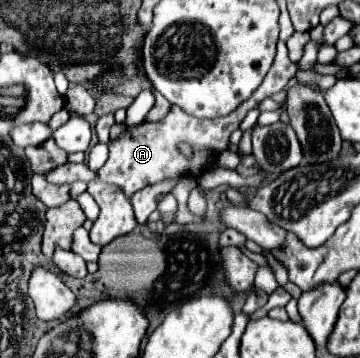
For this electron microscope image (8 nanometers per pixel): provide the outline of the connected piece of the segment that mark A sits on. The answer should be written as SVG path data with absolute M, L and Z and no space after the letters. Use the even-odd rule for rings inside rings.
M279 40L277 42L277 56L275 56L273 66L267 72L263 84L237 110L233 110L227 116L215 118L215 120L201 120L201 118L189 116L181 108L173 106L173 110L161 122L155 122L155 124L143 122L135 128L125 128L125 132L121 134L119 140L109 142L109 160L105 162L105 166L101 170L97 170L99 180L103 180L107 184L115 184L115 186L123 188L127 196L133 196L137 190L141 190L149 184L157 184L157 182L167 180L167 178L177 178L185 172L199 176L203 166L207 162L211 162L215 158L215 154L223 152L227 148L231 132L239 128L239 124L243 122L247 112L257 108L263 98L275 96L277 92L287 88L287 84L291 82L291 78L295 76L297 70L299 70L299 64L289 60L287 46L283 40ZM179 142L187 142L193 146L193 158L191 160L187 160L183 154L179 154L179 150L177 150Z

